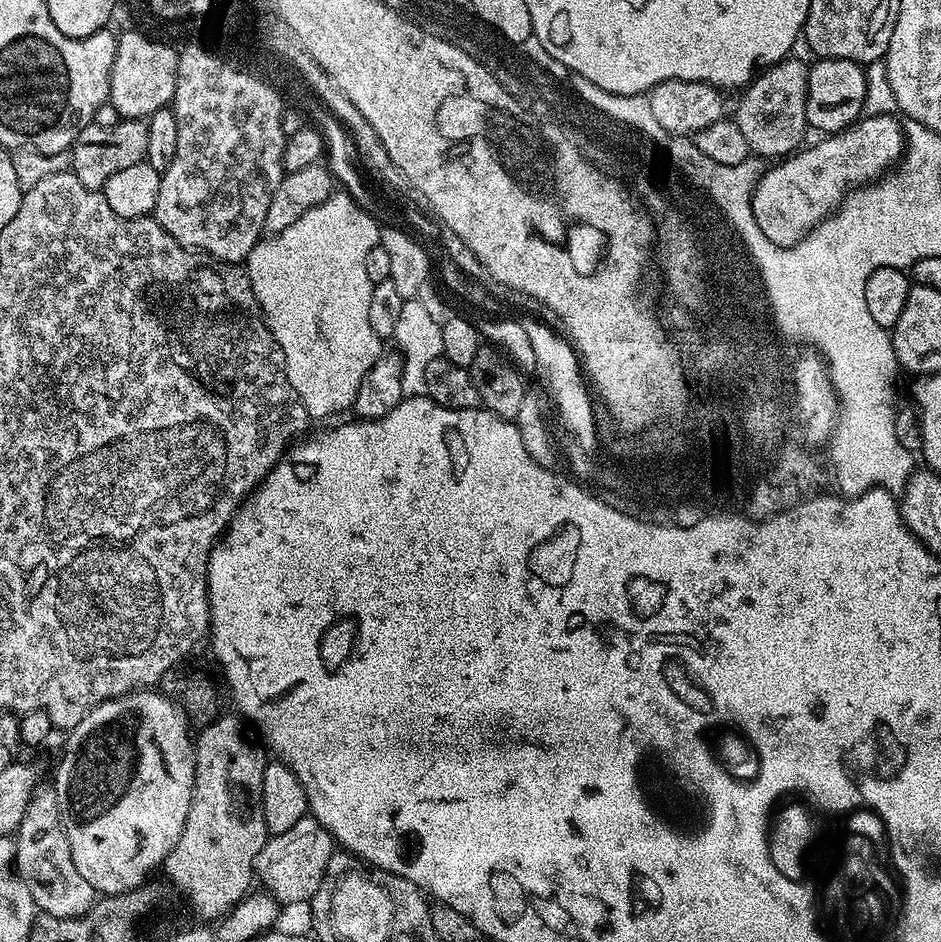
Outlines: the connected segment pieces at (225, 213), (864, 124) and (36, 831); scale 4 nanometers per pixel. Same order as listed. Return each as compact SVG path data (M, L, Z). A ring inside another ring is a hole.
M192 49L184 54L180 65L179 92L174 95L170 105L174 118L178 122L178 154L174 154L174 162L164 171L160 177L160 189L156 199L156 211L154 218L183 248L190 248L203 252L205 256L212 256L216 260L225 260L227 264L240 264L247 261L250 250L254 250L265 235L267 210L270 208L270 200L278 190L278 186L284 181L286 171L284 169L284 149L286 143L286 131L279 119L270 116L264 120L264 128L260 128L260 112L244 112L244 100L256 100L256 86L240 84L240 76L236 72L229 71L228 67L220 64L212 56L204 55L204 52Z
M867 116L857 120L844 131L825 135L817 144L801 147L787 158L773 163L773 168L757 179L752 190L752 213L762 234L766 234L766 238L774 242L774 246L793 248L820 221L827 220L843 204L844 197L850 190L881 179L903 157L906 141L901 121L896 121L892 116Z
M41 783L33 792L26 806L26 814L17 826L14 839L16 842L16 873L30 890L37 909L43 915L58 918L79 918L91 910L98 899L98 893L74 866L70 854L70 842L62 826L58 810L58 794L51 783Z

